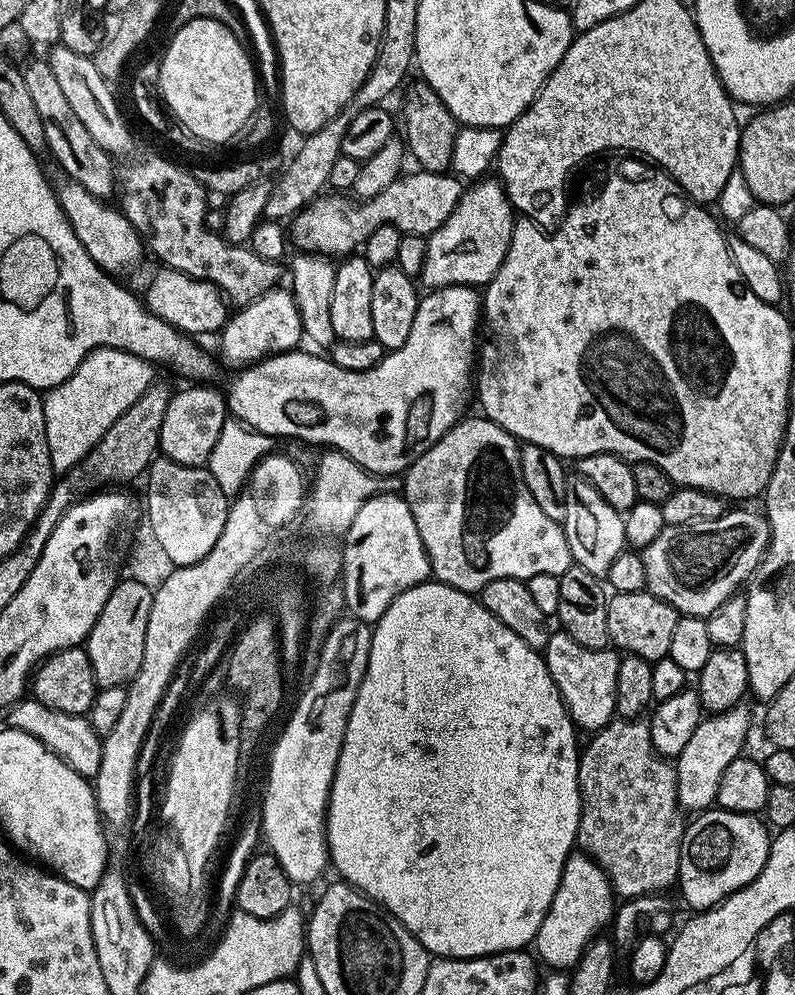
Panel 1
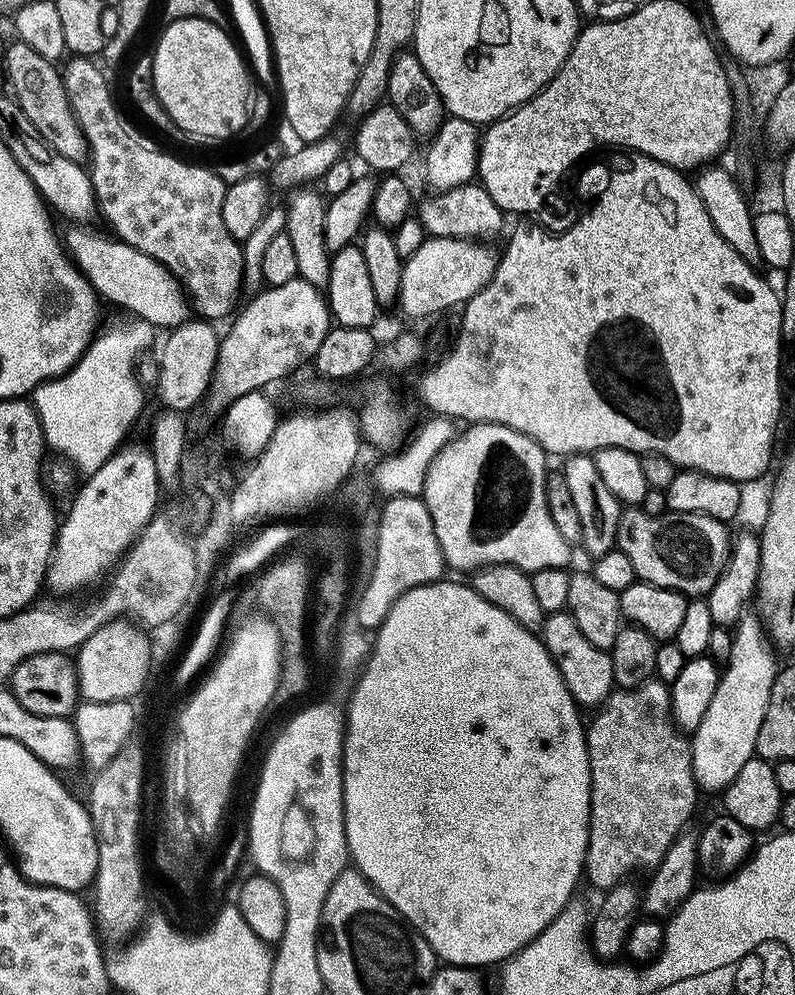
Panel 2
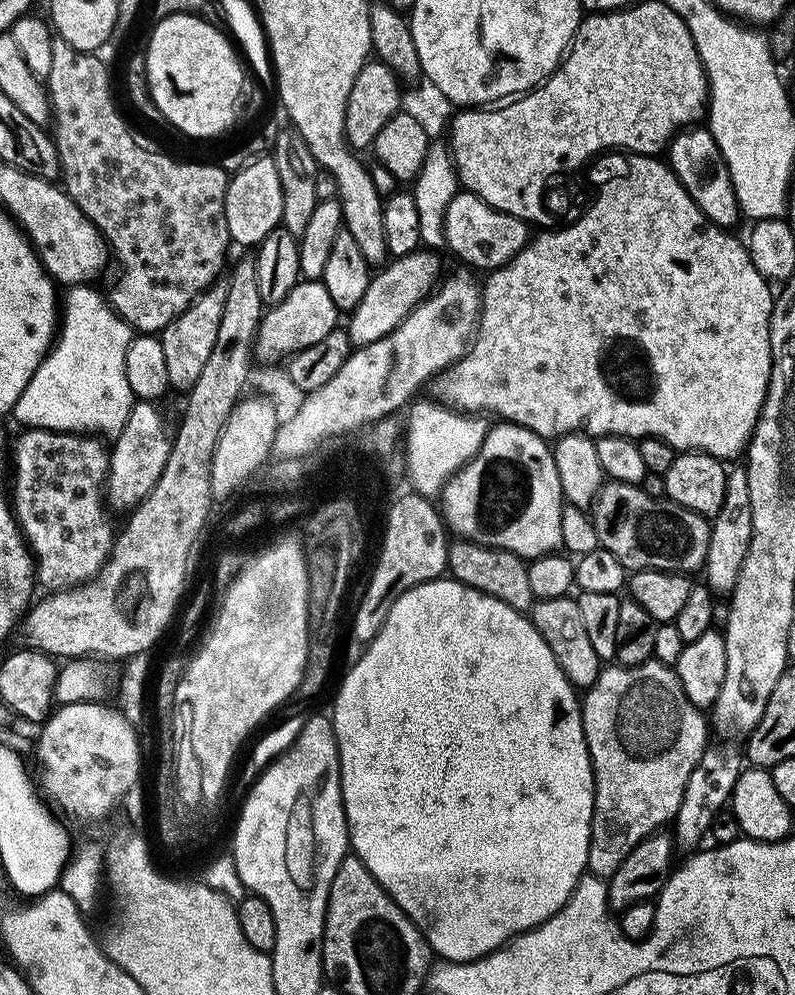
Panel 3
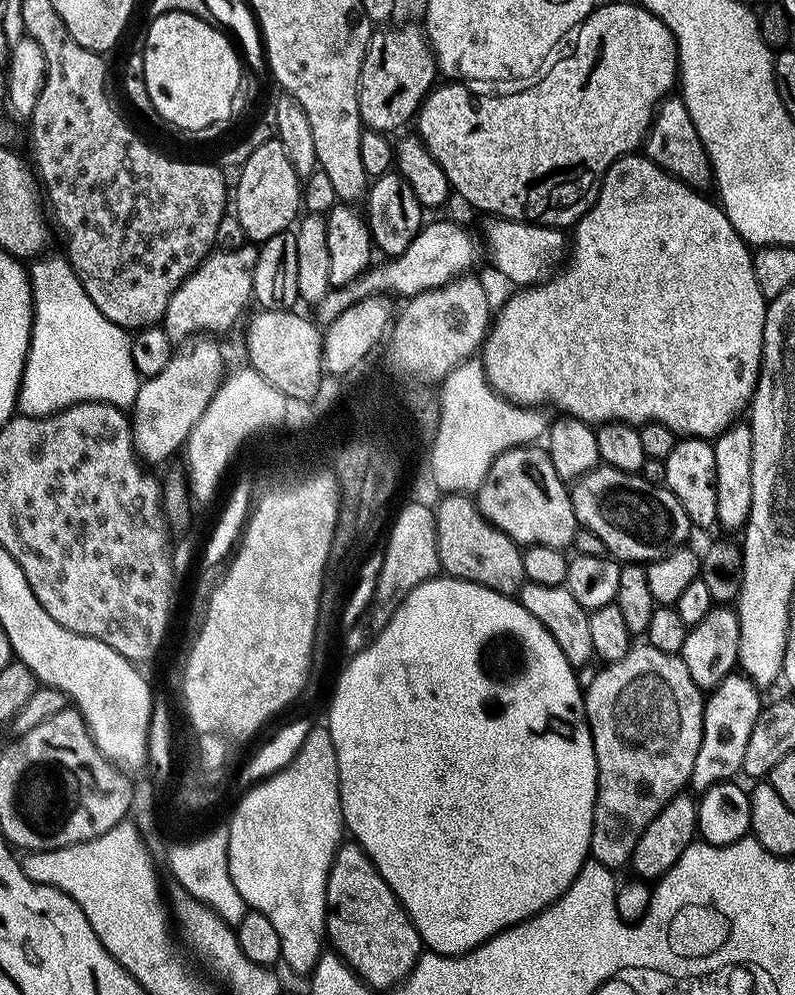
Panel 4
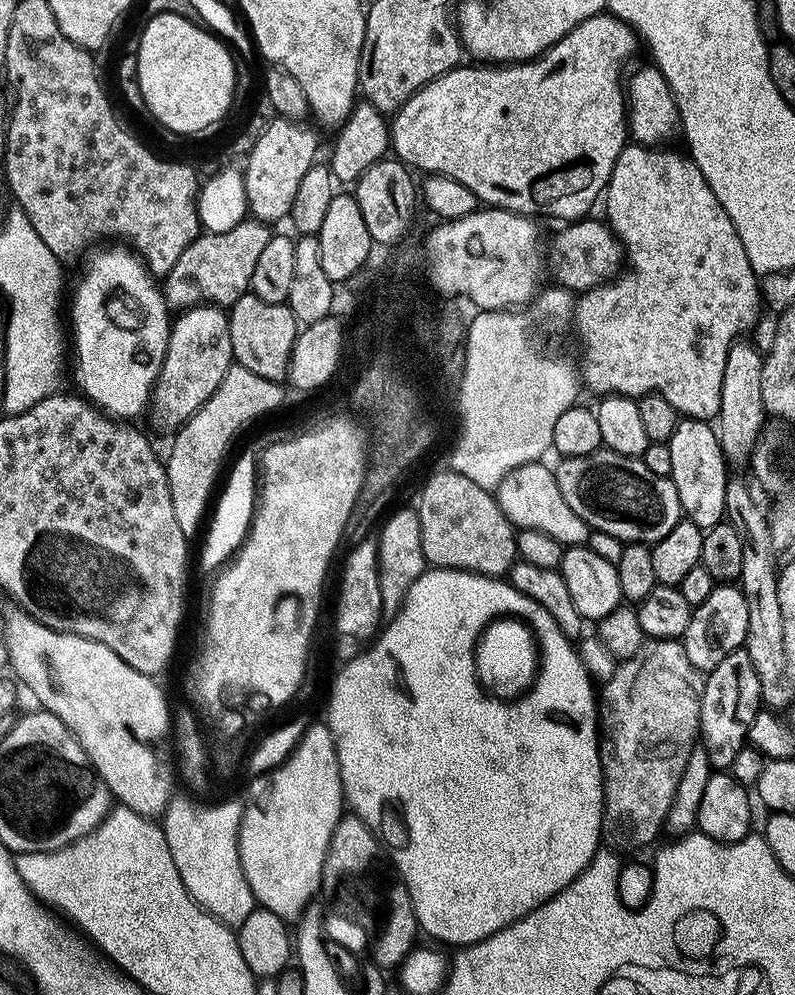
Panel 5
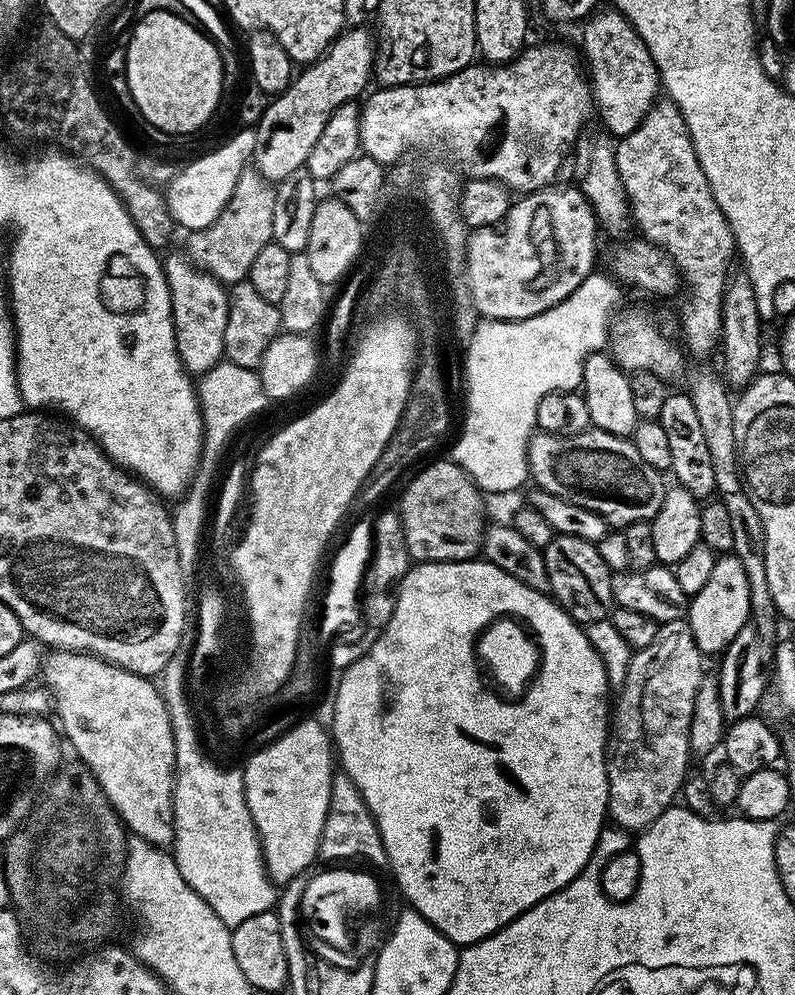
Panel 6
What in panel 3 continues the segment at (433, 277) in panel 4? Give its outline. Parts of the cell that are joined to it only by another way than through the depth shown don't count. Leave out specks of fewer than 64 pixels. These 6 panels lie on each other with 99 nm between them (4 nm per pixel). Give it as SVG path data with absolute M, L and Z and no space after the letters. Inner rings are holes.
M301 279L299 284L282 298L282 302L271 305L260 320L260 328L256 331L254 356L260 362L280 362L291 358L296 353L314 346L314 342L322 342L326 334L330 334L338 326L341 319L340 309L334 306L334 298L330 298L330 290L326 290L323 279Z

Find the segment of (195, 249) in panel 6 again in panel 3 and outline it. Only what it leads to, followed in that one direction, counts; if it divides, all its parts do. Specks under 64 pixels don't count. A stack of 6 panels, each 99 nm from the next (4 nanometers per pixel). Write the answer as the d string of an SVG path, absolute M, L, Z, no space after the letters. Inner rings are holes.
M227 283L213 284L159 333L162 355L166 357L167 373L173 389L187 390L194 386L194 382L198 382L198 374L202 374L214 350L214 342L218 339L218 322L222 322L222 306L226 306L227 290Z

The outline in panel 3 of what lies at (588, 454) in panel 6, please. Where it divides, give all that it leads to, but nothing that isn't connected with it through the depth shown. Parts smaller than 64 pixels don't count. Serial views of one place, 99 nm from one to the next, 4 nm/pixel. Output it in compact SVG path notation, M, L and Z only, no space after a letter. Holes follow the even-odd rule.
M608 480L600 488L600 493L592 503L590 519L597 532L599 547L610 550L618 562L629 572L641 572L644 568L657 568L660 572L699 573L704 566L704 559L710 546L712 533L709 521L696 512L686 510L667 498L655 500L642 490L639 484L627 484L617 480Z

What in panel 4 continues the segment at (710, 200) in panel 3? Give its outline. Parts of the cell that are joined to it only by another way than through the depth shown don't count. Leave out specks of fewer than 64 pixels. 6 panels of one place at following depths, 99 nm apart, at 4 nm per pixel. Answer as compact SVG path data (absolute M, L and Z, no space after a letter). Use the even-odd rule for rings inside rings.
M668 98L657 107L647 139L642 145L643 155L654 161L659 168L675 176L684 184L697 190L708 190L713 187L714 177L712 163L706 154L706 146L702 138L698 138L698 130L694 126L694 118L690 118L690 110L686 110L683 99Z

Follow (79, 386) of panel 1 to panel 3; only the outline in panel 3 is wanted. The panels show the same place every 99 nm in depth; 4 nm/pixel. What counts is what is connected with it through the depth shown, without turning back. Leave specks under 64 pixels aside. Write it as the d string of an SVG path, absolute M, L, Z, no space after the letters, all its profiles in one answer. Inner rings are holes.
M78 284L67 289L62 296L62 323L58 335L48 350L48 355L34 370L26 390L12 407L11 415L25 429L44 429L46 431L99 434L104 438L114 438L126 426L134 395L126 378L126 354L134 339L134 329L122 319L119 311L114 310L95 292L95 287Z

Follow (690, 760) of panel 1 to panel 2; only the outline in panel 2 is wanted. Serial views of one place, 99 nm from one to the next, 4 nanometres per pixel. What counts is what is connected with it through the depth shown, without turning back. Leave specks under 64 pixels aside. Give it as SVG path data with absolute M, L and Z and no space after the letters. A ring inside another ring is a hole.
M745 615L735 625L733 649L726 661L728 669L725 667L721 671L718 690L714 690L714 698L706 709L706 718L702 718L698 730L690 736L692 773L697 789L703 791L705 788L708 792L720 794L730 782L734 782L738 770L742 770L742 766L753 759L759 727L766 718L771 687L778 673L777 653L766 635L763 623L753 616Z

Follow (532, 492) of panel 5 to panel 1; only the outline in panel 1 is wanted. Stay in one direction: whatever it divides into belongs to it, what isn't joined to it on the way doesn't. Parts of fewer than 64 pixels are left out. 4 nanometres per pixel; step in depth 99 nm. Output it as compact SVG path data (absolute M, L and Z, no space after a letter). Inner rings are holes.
M476 414L473 420L468 419L461 419L460 423L453 426L441 440L434 442L434 446L430 446L430 450L423 452L402 476L402 480L404 480L402 495L410 506L410 514L414 516L414 526L418 528L418 534L422 538L422 546L426 550L428 561L432 567L431 575L439 583L449 584L450 587L469 594L479 594L486 586L486 582L494 582L494 578L514 578L527 582L530 578L534 578L534 574L554 574L560 577L567 568L571 568L573 565L570 546L566 542L566 534L562 524L558 521L552 521L546 516L545 511L538 506L534 500L534 495L531 494L523 480L520 469L521 445L515 436L502 430L502 426L498 426L493 420L487 419L483 415Z

